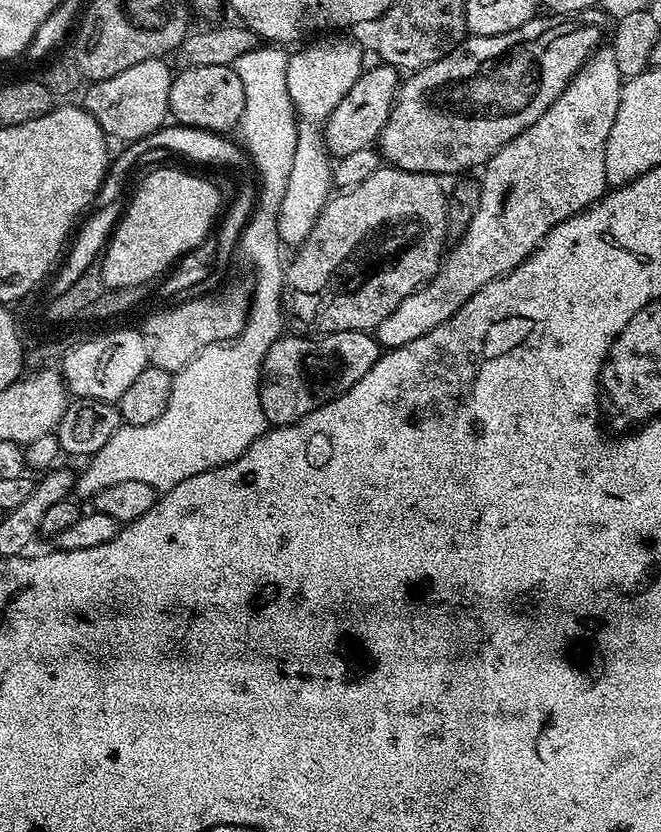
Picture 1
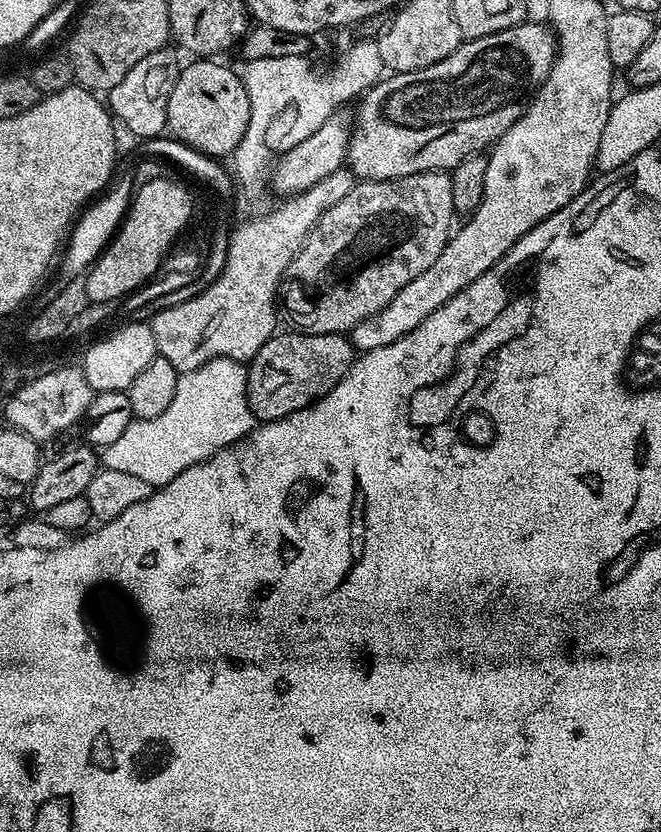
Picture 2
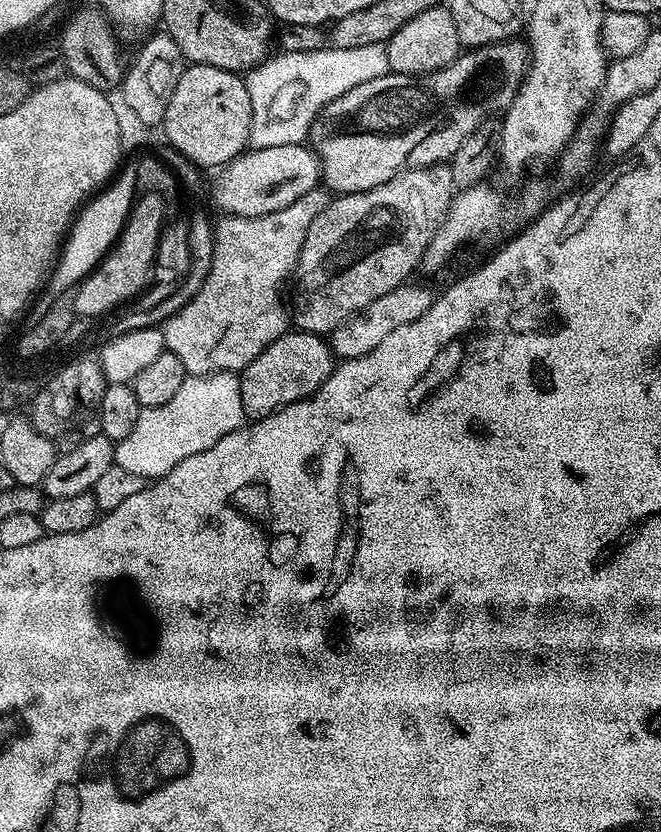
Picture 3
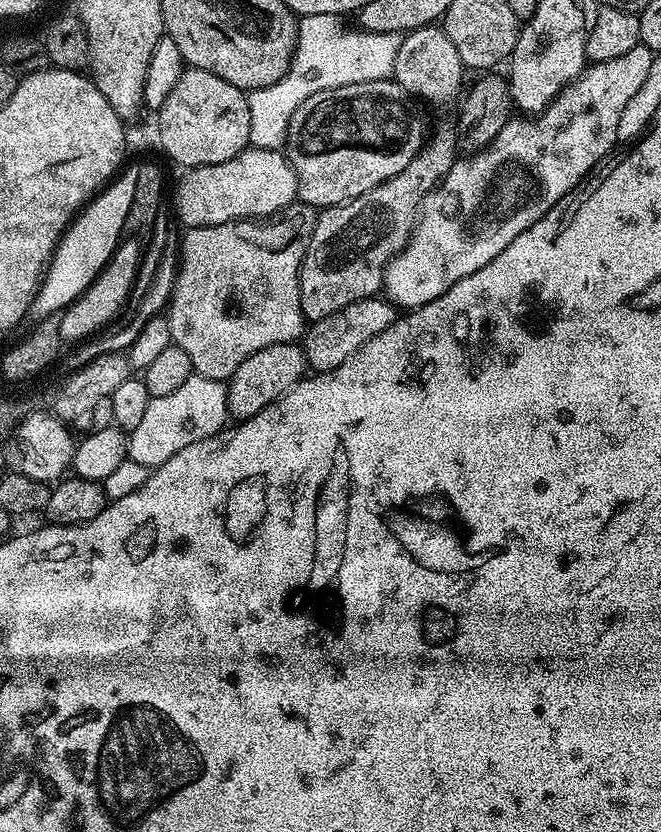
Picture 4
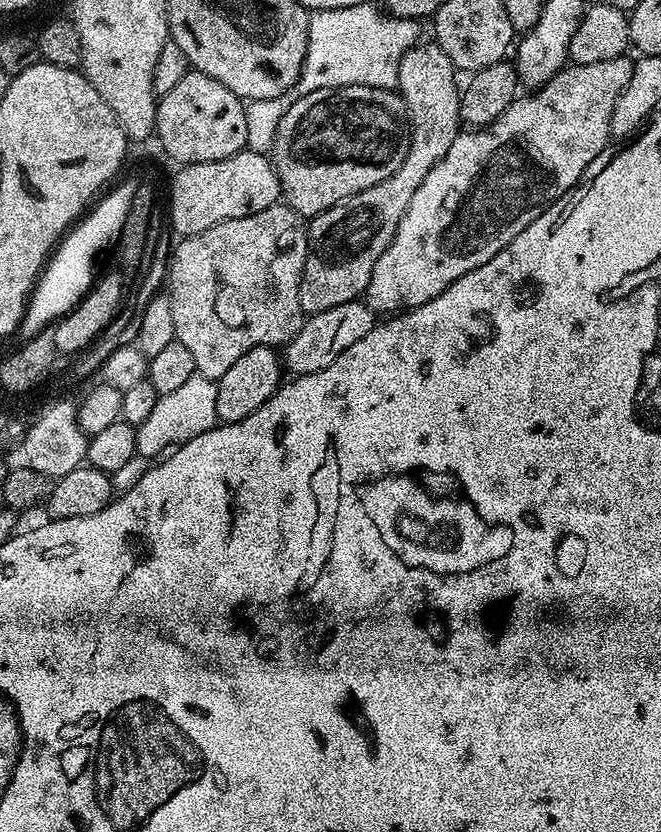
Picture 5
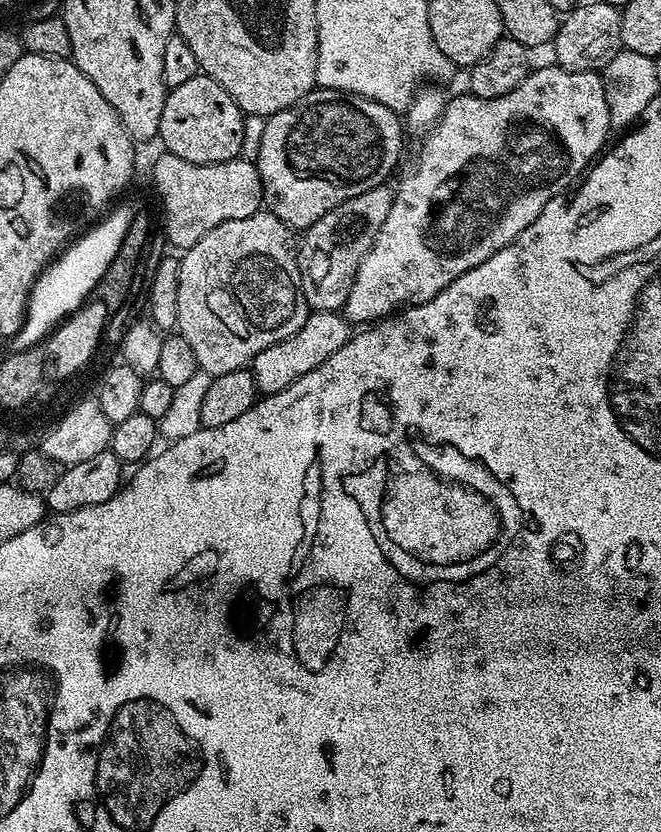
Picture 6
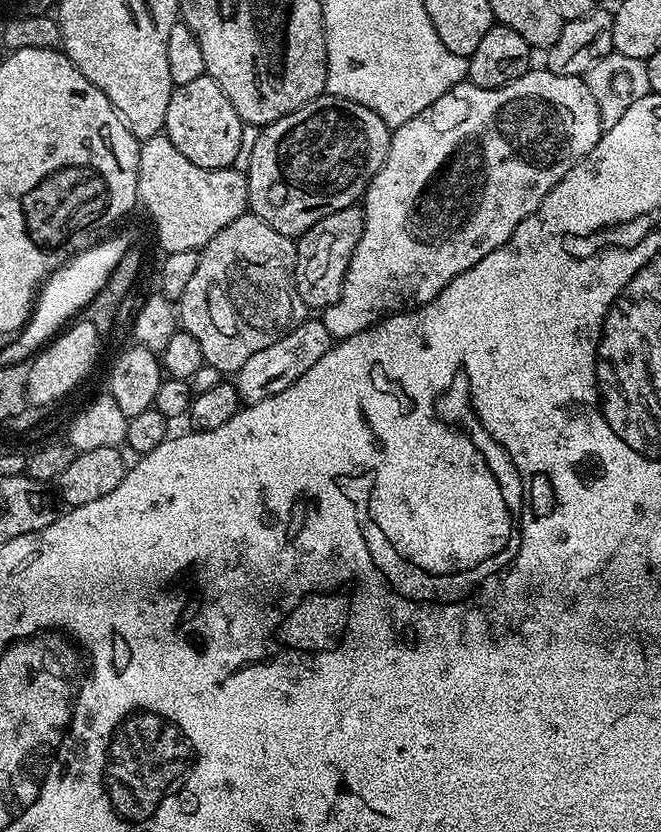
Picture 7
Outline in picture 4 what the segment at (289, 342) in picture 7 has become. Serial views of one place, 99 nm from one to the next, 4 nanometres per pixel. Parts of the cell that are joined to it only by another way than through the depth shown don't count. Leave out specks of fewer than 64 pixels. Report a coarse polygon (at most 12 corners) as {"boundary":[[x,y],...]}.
{"boundary":[[374,295],[315,321],[302,337],[313,373],[342,366],[390,327]]}

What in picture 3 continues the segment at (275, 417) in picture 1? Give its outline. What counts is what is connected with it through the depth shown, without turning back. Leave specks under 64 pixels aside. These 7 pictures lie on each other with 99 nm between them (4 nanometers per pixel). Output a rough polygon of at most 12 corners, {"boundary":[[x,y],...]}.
{"boundary":[[285,332],[239,373],[245,417],[314,395],[323,335]]}

